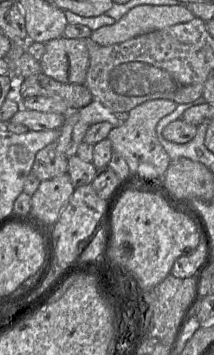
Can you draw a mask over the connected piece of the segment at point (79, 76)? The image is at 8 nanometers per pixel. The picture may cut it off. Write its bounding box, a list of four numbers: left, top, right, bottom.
[39,36,89,84]

